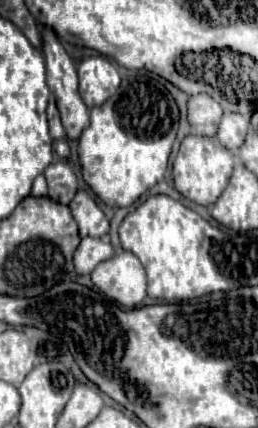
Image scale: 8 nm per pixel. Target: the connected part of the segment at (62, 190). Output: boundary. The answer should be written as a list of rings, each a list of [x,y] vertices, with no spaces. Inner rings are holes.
[[[54,162],[44,170],[48,182],[48,196],[60,204],[68,204],[78,188],[78,180],[74,170],[66,162]]]

